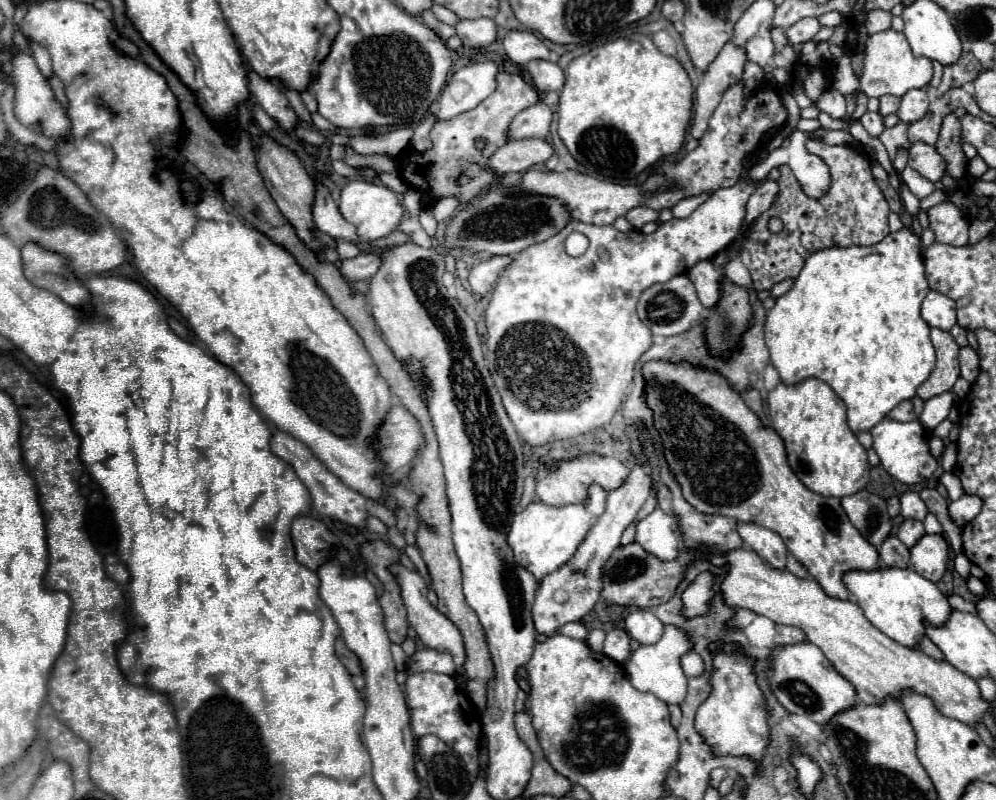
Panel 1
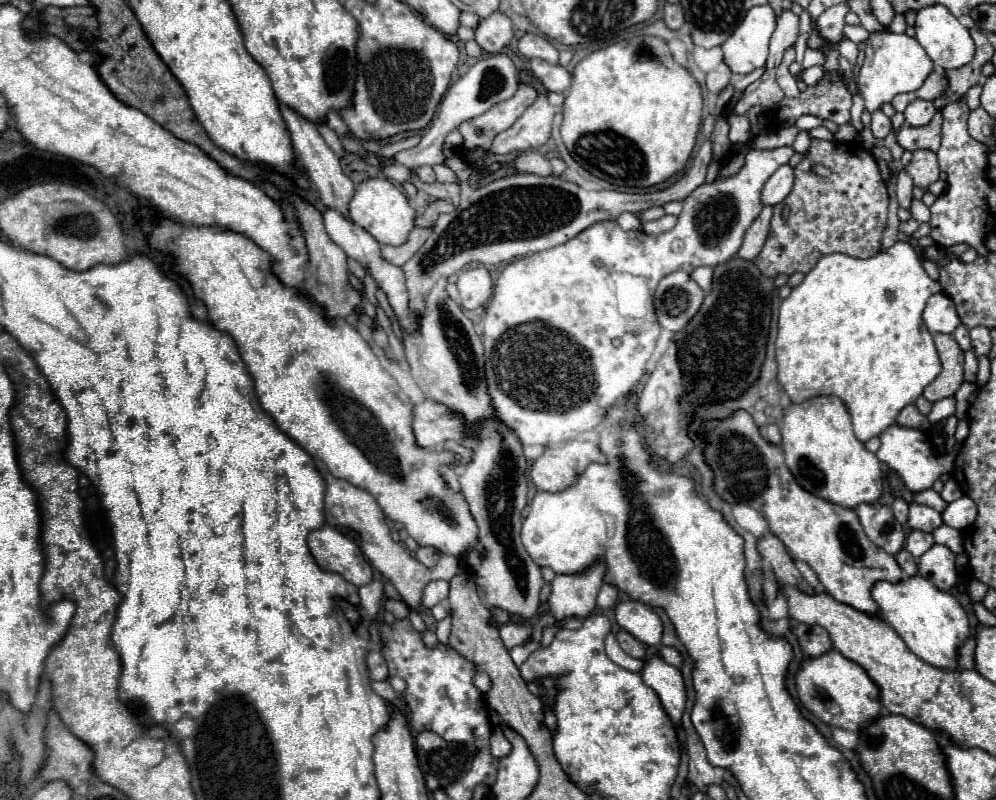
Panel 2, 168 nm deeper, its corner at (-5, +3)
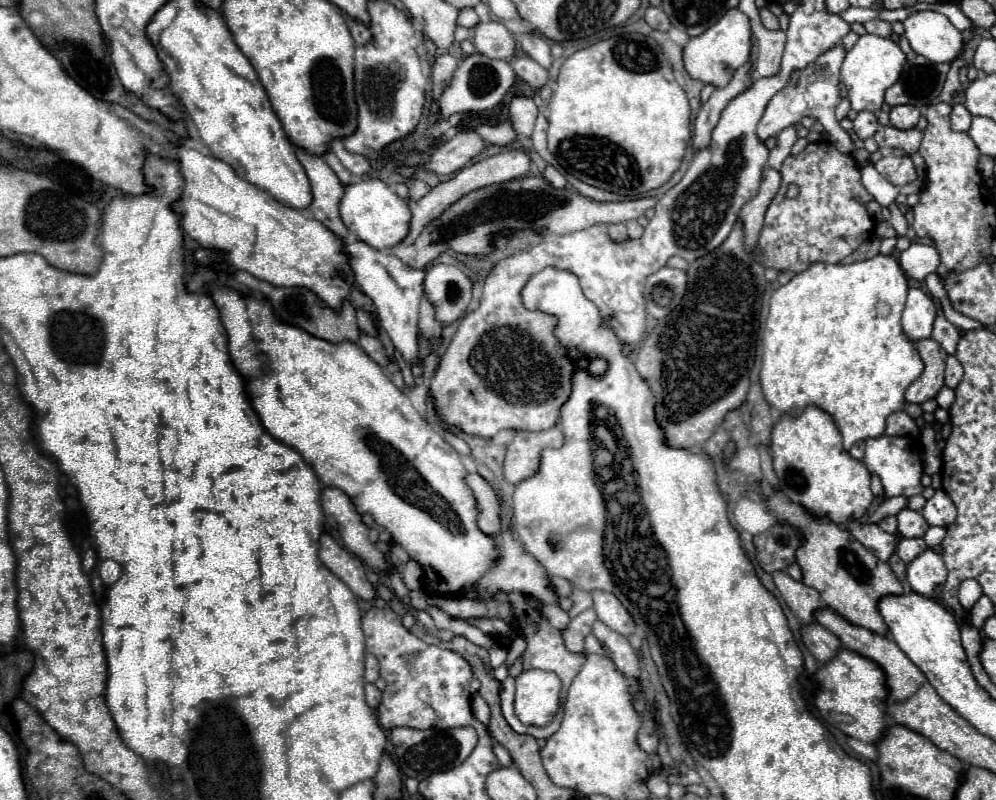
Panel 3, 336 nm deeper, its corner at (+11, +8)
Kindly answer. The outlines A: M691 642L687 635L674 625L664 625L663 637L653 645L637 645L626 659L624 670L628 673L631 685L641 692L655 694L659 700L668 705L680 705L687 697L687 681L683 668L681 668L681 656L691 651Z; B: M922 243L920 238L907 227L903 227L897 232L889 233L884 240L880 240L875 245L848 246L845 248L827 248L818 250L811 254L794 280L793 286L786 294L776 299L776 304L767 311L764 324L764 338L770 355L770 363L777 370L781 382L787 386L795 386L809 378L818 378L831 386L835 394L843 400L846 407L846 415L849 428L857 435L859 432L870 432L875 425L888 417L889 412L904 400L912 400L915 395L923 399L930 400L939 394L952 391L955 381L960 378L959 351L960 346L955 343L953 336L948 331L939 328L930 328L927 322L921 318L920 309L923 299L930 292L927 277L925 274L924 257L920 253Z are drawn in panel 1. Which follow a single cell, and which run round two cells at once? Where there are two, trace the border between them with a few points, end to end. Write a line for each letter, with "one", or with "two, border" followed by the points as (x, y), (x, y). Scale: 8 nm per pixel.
A: one
B: two, border (930, 328), (929, 336), (935, 350), (935, 365), (918, 386), (916, 394)

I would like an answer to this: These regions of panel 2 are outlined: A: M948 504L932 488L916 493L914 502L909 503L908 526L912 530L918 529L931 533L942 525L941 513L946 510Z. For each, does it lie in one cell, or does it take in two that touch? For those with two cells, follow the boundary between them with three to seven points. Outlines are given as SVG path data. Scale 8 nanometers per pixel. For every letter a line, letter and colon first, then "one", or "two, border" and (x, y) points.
A: two, border (914, 502), (927, 504), (940, 513)

